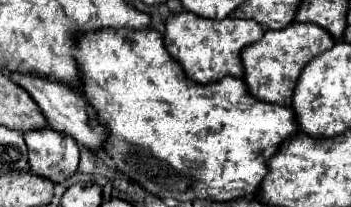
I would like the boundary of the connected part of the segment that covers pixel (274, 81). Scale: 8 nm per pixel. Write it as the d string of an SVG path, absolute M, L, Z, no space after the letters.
M291 23L285 29L267 31L263 39L245 47L241 53L243 67L245 67L245 83L257 99L277 103L283 107L291 107L293 89L305 65L313 57L329 51L333 45L335 45L335 39L325 29L313 23Z

